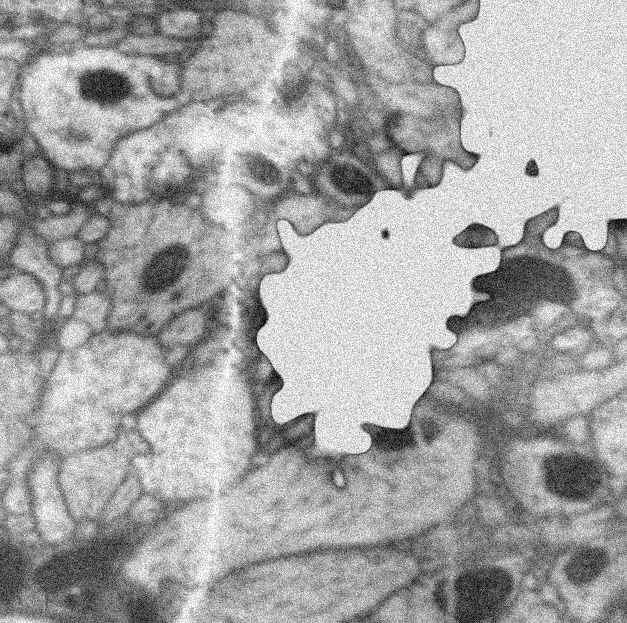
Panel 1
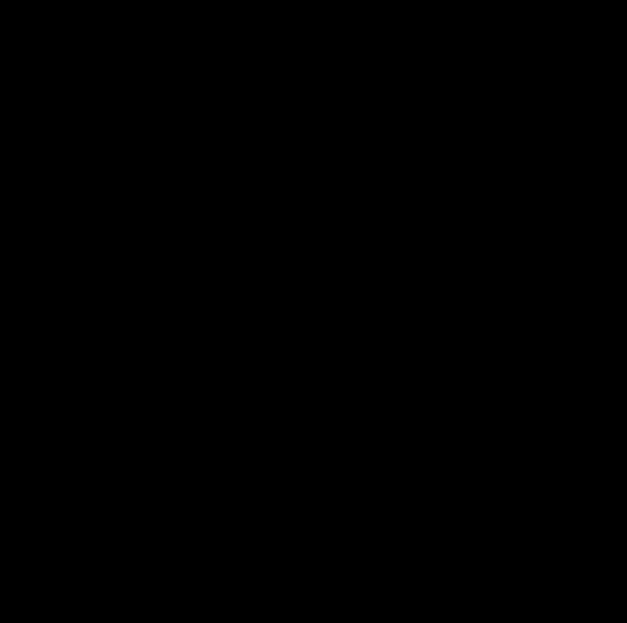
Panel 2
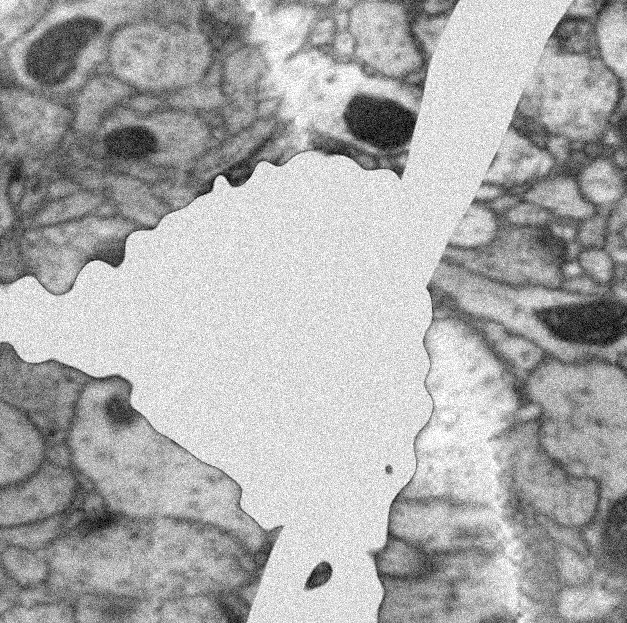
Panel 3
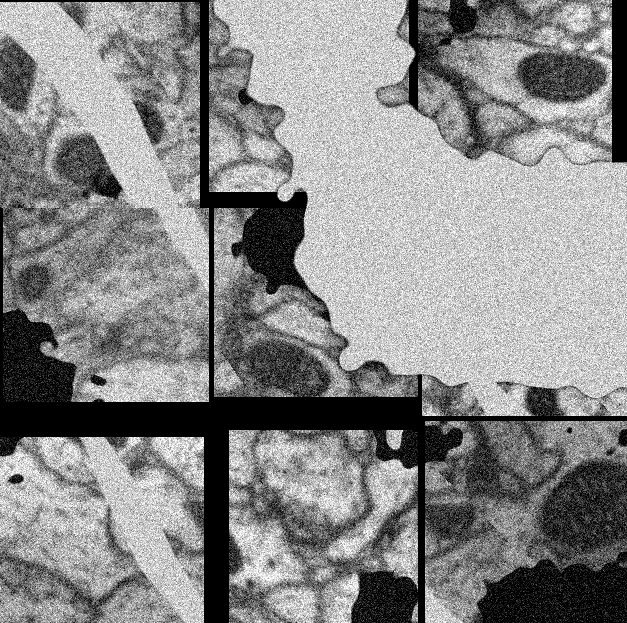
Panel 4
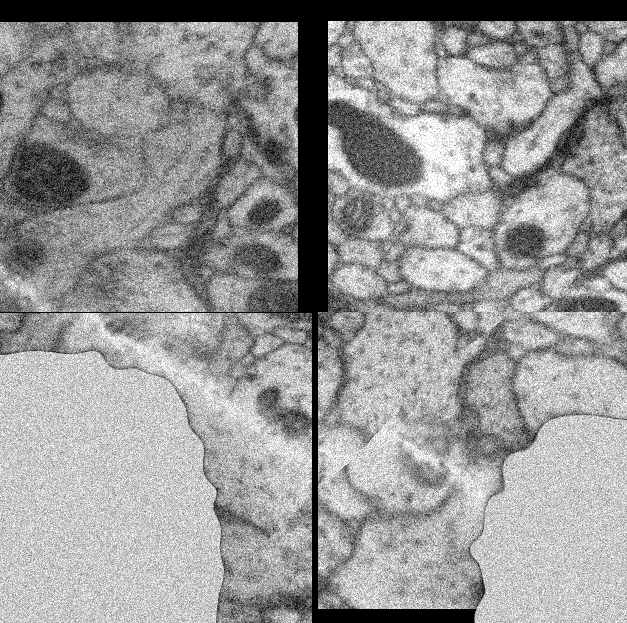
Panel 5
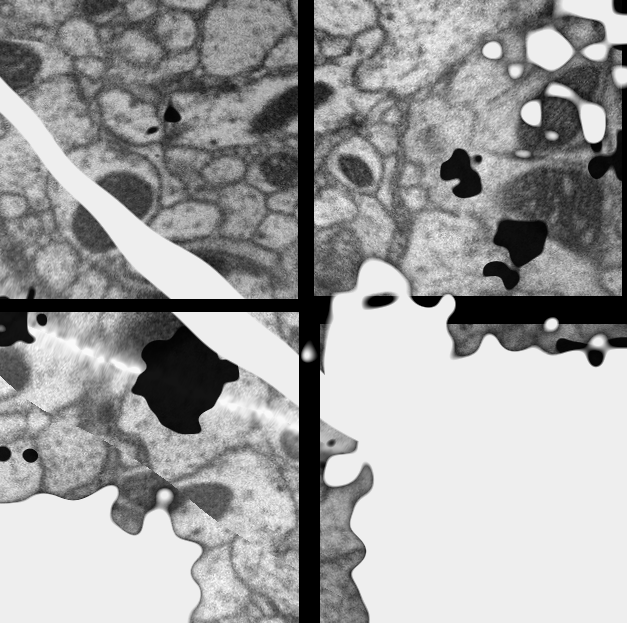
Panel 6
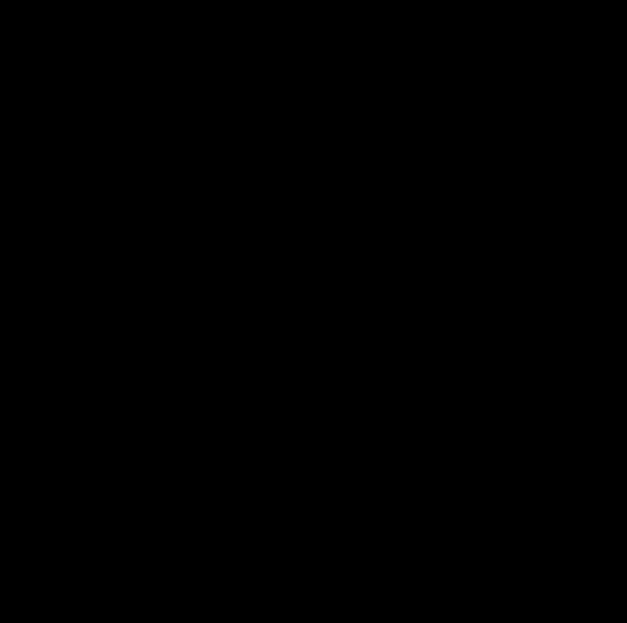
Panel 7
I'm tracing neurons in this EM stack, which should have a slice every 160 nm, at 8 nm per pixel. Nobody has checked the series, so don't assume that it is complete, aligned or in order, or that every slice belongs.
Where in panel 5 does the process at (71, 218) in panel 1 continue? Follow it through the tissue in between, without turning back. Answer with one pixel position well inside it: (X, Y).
(469, 211)

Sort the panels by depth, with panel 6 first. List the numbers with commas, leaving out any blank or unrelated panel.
6, 5, 4, 3, 1

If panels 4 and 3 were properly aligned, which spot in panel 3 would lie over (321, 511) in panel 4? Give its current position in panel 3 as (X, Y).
(566, 98)

